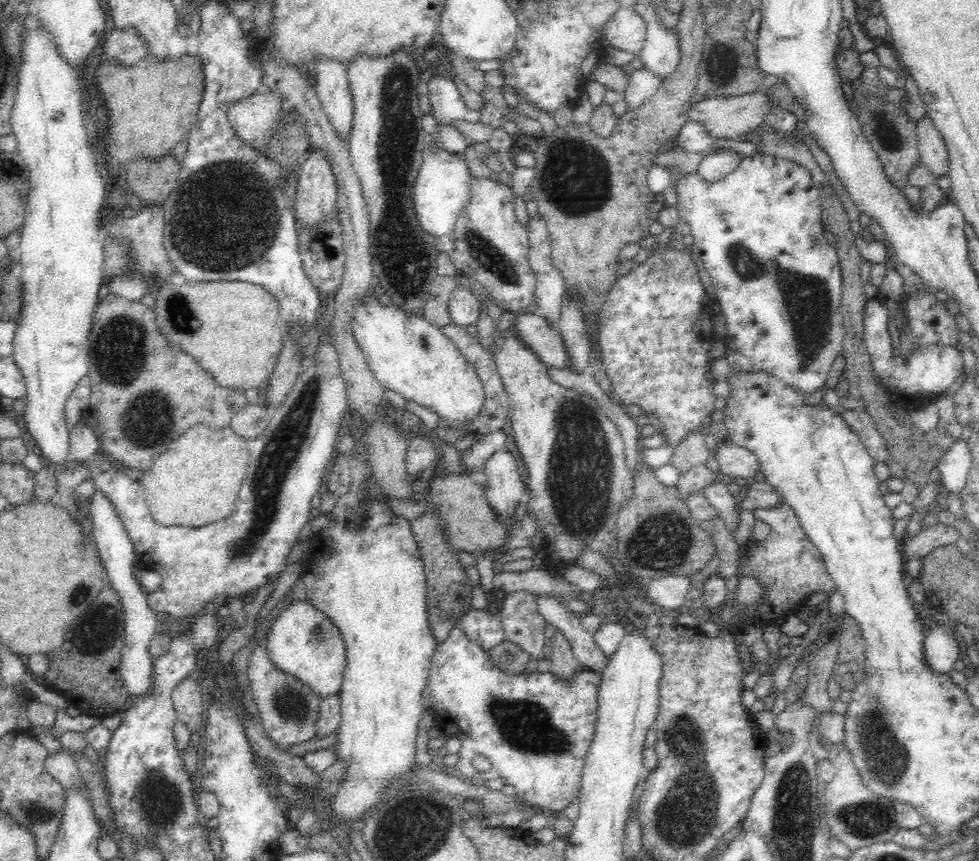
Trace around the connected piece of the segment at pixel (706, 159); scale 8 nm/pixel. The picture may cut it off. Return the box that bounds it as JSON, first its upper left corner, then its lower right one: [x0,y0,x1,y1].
[696,149,742,183]

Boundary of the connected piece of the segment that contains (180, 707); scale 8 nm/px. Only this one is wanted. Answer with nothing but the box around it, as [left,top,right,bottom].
[171,677,204,732]

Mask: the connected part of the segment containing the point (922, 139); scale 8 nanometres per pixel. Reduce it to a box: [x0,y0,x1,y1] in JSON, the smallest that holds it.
[915,114,949,177]

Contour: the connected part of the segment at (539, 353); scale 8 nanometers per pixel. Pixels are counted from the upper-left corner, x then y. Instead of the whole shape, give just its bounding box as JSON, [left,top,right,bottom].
[515,314,568,369]

